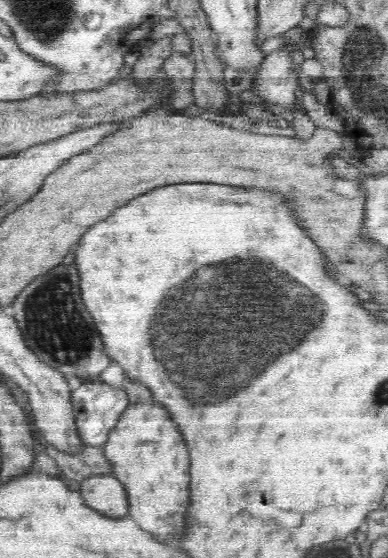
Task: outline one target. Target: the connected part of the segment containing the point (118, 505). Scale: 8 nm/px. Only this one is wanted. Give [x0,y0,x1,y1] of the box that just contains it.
[81,475,128,518]

